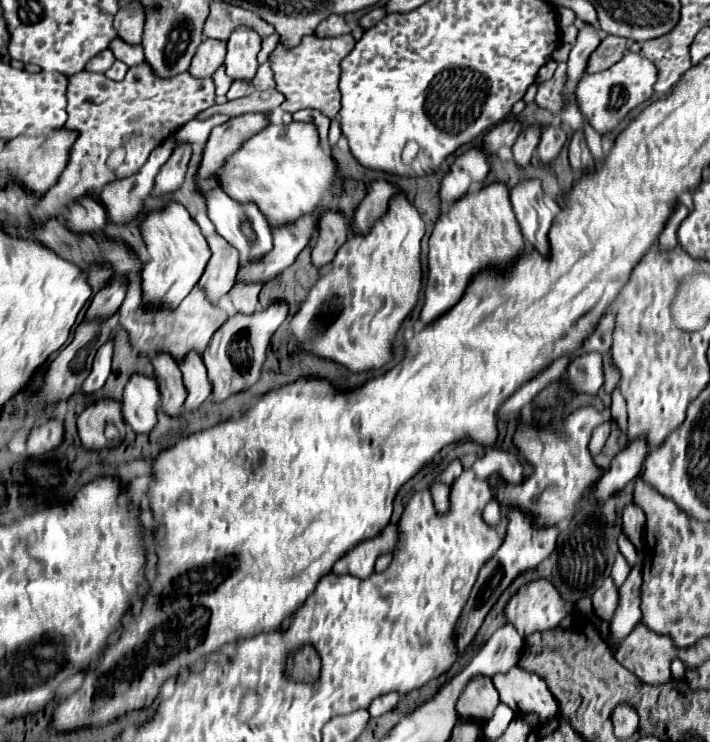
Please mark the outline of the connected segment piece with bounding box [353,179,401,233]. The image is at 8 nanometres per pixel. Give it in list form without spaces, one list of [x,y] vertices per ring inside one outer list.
[[[379,179],[379,181],[373,181],[369,185],[369,193],[367,197],[361,201],[361,205],[357,207],[355,211],[355,217],[353,217],[353,231],[355,233],[367,233],[373,223],[387,211],[389,207],[389,201],[393,195],[397,195],[401,189],[397,185],[391,185],[387,183],[385,179]]]

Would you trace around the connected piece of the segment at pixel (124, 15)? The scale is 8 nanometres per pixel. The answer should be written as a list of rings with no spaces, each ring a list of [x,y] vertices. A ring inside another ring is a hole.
[[[133,5],[131,9],[119,9],[119,13],[113,19],[113,25],[119,39],[123,39],[129,45],[139,45],[145,25],[145,13],[139,5]]]

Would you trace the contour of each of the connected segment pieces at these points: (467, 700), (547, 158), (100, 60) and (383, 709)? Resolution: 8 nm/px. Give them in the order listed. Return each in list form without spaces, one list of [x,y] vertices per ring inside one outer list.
[[[479,677],[479,679],[473,679],[465,687],[457,703],[457,711],[461,717],[471,717],[475,721],[487,721],[492,717],[499,703],[499,693],[495,685],[489,679]]]
[[[553,125],[545,127],[543,133],[541,133],[541,141],[537,145],[539,161],[543,165],[551,163],[559,155],[559,151],[561,151],[561,147],[563,147],[565,141],[567,141],[567,135],[565,135],[565,131],[561,127],[553,127]]]
[[[107,48],[93,57],[87,63],[85,69],[93,73],[105,73],[105,71],[111,68],[111,65],[114,63],[114,61],[115,57],[112,51]]]
[[[387,693],[387,695],[383,695],[383,697],[377,697],[377,699],[371,701],[371,705],[369,705],[369,715],[375,719],[375,717],[379,717],[379,715],[385,715],[385,713],[393,711],[393,709],[397,707],[399,699],[401,699],[399,693]]]

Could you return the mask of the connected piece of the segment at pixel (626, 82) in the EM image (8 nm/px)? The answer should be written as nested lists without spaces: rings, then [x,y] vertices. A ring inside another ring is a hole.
[[[627,51],[625,57],[619,63],[615,63],[613,67],[609,67],[607,71],[585,75],[583,81],[579,81],[577,91],[575,91],[577,107],[579,107],[581,115],[585,117],[585,121],[599,135],[605,135],[605,133],[611,133],[631,109],[635,109],[637,105],[641,105],[643,101],[647,101],[653,95],[655,81],[657,81],[655,65],[641,53]]]

